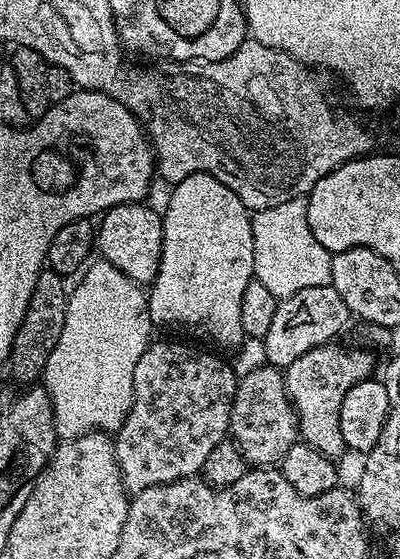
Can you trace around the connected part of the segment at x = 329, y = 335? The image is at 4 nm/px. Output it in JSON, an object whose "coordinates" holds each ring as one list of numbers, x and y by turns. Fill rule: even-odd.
{"coordinates":[[331,285,322,287,306,287,306,291,298,291,294,295,283,298,274,311,274,319,270,323,270,331,262,338,266,347,268,365,281,371,287,369,294,359,306,355,306,351,314,351,314,347,335,342,336,337,348,325,350,314,346,302]]}

